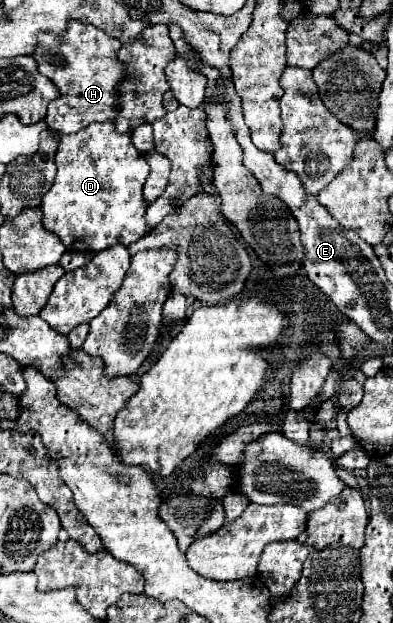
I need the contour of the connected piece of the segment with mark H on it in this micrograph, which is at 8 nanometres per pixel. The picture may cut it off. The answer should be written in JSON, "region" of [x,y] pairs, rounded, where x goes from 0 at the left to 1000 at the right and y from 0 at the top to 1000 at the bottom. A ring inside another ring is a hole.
{"region":[[[191,32],[170,42],[170,64],[130,64],[130,58],[99,58],[99,77],[89,80],[89,96],[99,116],[120,122],[155,148],[120,173],[115,196],[130,209],[150,215],[191,215],[232,196],[288,196],[303,186],[303,135],[323,122],[323,103],[298,93],[303,64]]]}

